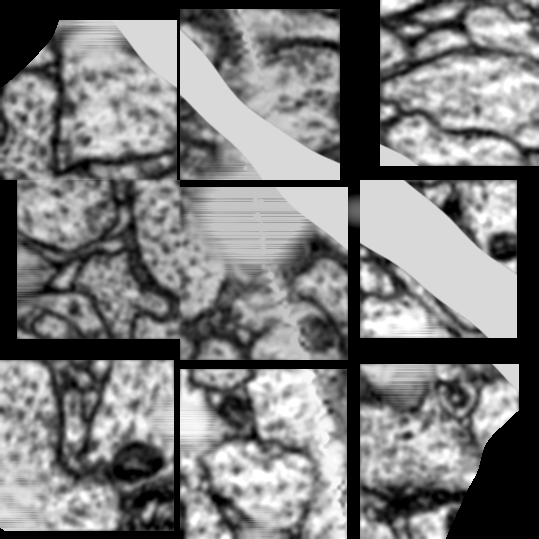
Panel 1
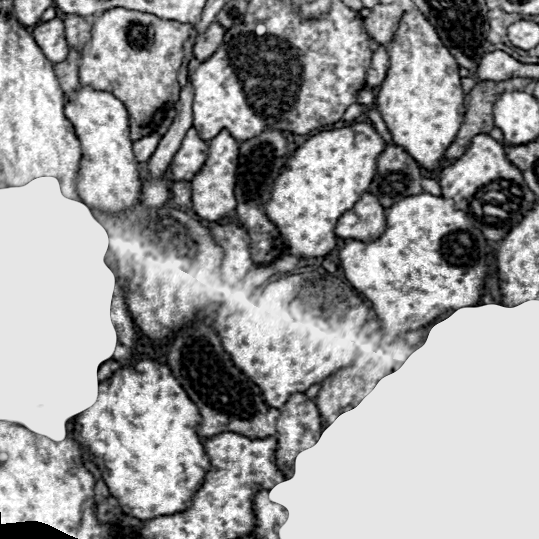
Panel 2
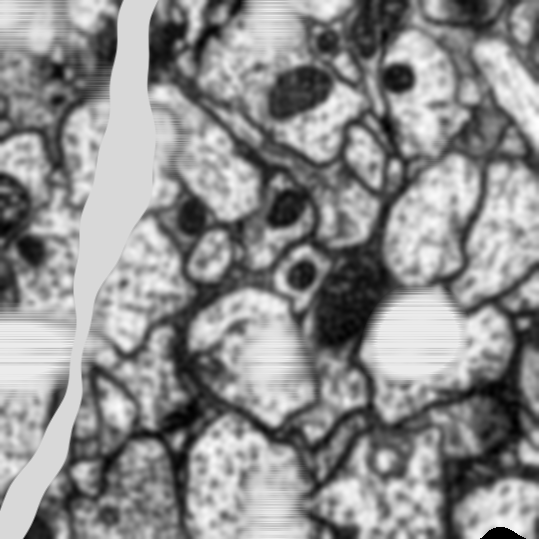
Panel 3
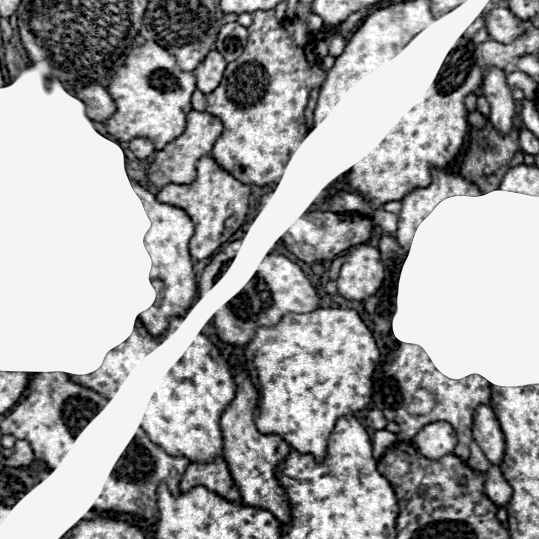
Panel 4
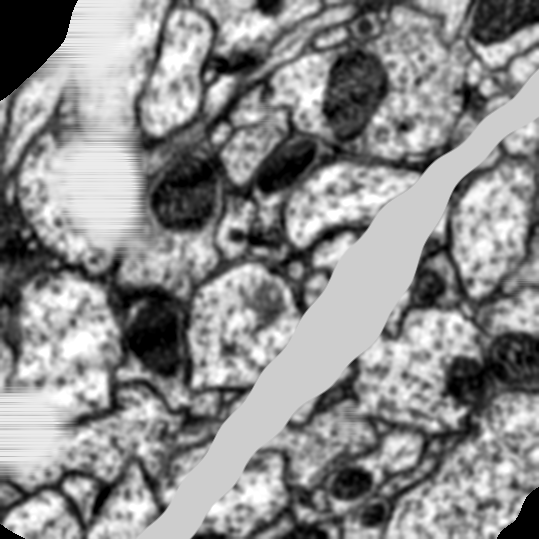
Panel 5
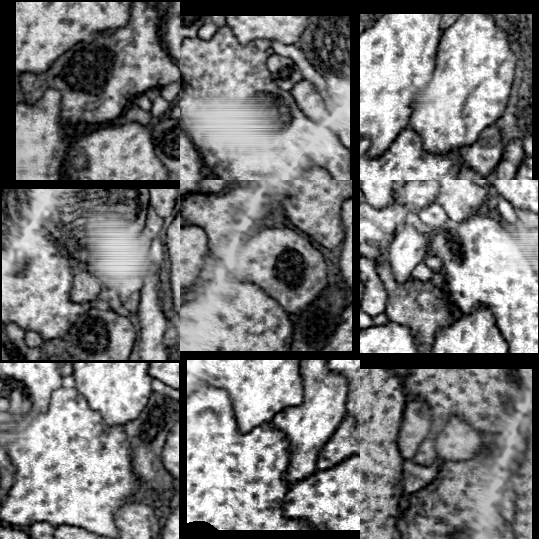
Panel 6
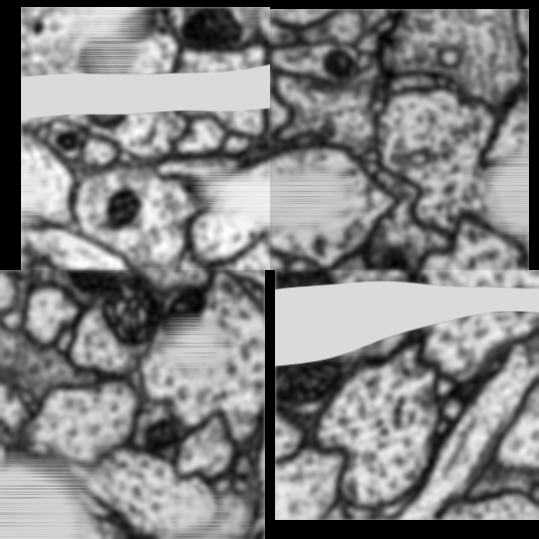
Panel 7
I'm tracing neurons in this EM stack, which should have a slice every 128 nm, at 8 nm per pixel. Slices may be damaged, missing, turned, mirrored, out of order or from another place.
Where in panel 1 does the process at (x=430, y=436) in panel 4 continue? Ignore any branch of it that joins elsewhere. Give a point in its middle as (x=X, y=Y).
(x=77, y=308)

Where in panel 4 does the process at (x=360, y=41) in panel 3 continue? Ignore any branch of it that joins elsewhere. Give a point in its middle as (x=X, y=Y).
(x=182, y=19)

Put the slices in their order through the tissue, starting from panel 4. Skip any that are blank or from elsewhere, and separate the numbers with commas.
4, 6, 3, 1, 7, 5, 2

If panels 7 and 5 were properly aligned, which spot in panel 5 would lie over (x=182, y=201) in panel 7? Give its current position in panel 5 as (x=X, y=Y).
(x=225, y=50)

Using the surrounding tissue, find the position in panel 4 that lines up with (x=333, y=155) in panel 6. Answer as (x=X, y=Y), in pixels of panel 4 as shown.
(x=189, y=139)

